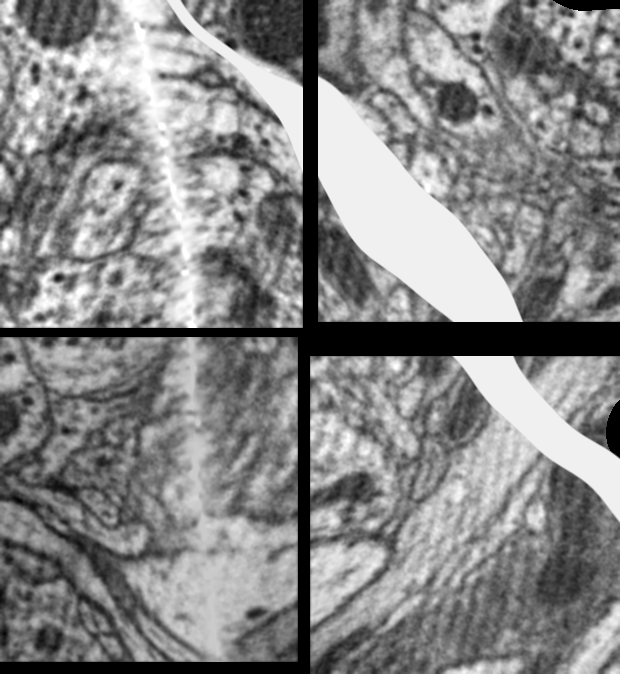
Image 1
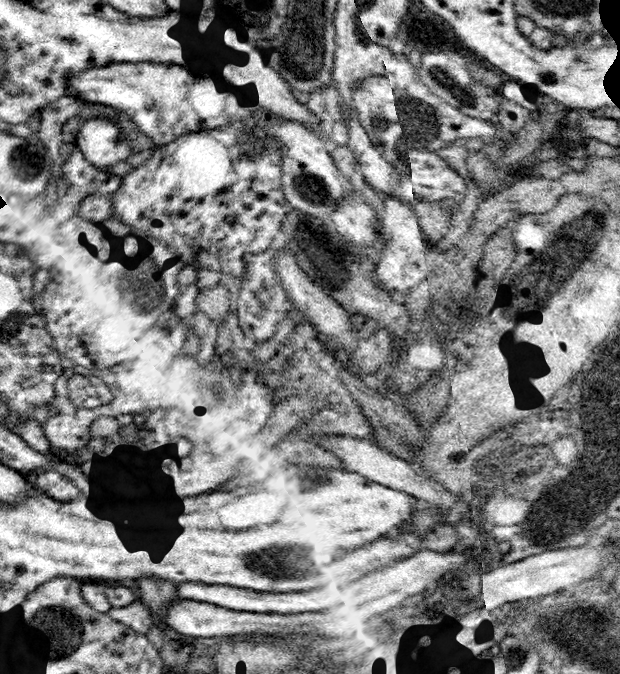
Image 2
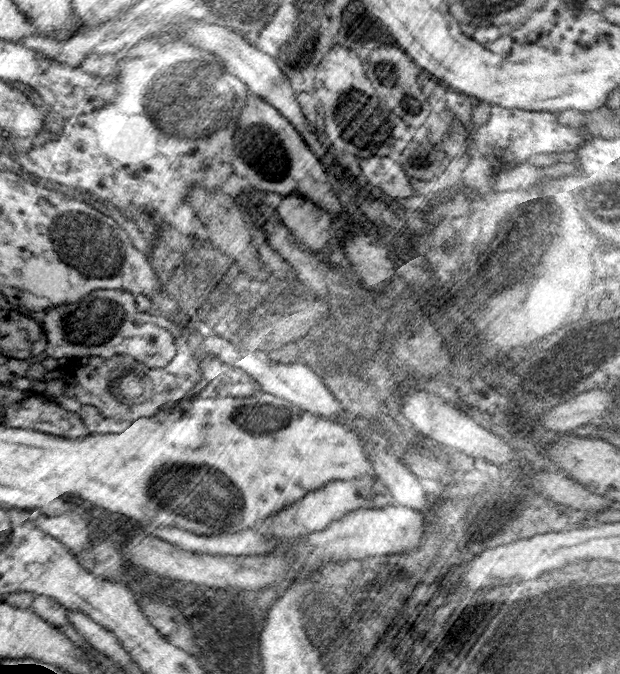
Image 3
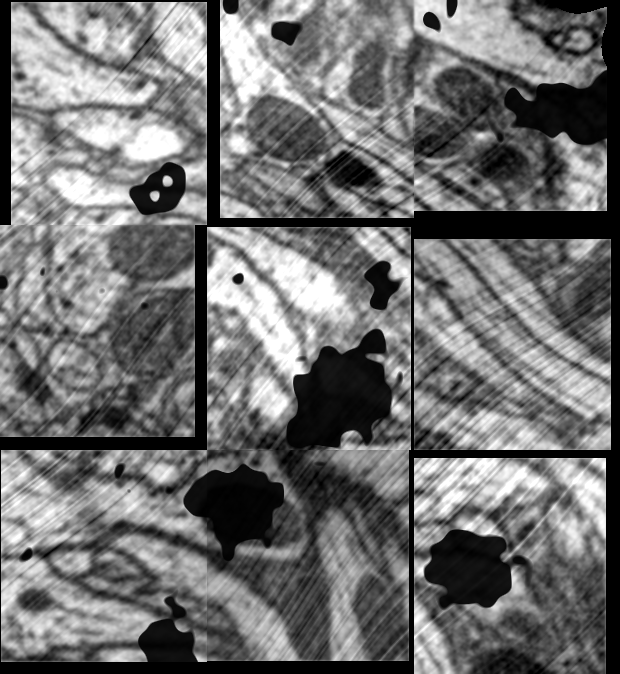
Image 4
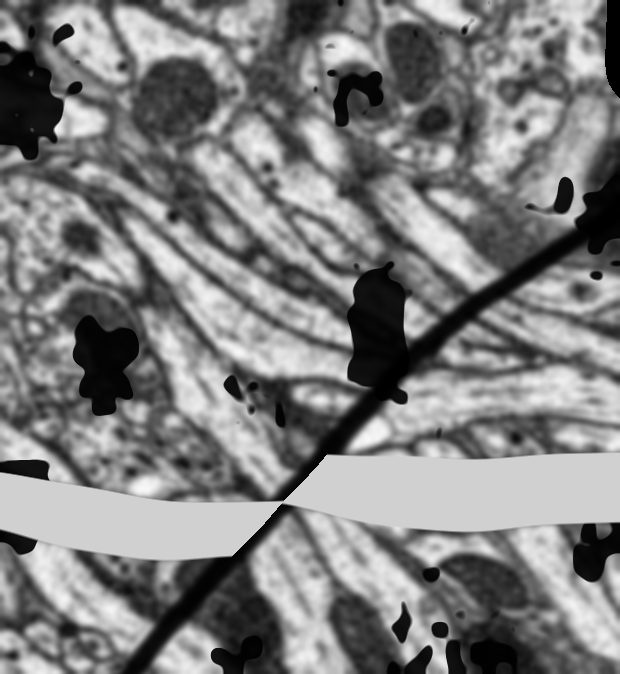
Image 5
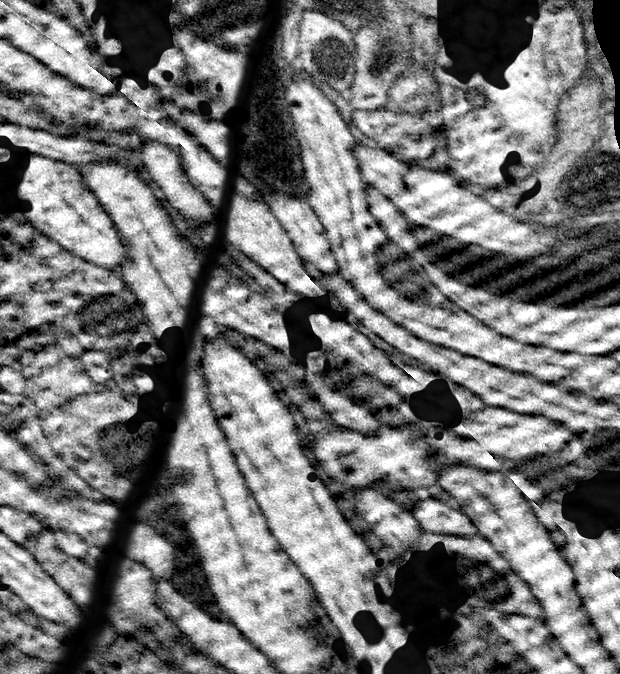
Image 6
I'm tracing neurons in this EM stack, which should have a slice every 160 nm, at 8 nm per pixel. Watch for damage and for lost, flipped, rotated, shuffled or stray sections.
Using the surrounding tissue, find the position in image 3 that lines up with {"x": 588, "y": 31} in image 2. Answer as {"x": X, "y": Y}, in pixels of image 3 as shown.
{"x": 522, "y": 33}

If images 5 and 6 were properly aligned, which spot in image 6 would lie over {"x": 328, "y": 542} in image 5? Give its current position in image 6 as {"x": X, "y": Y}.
{"x": 277, "y": 499}

